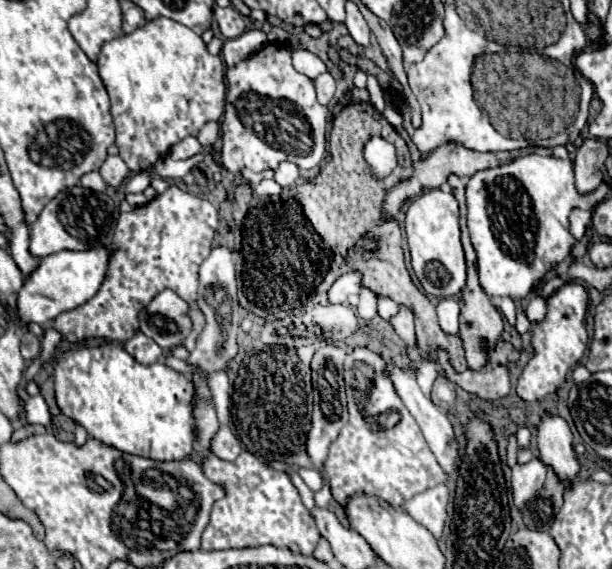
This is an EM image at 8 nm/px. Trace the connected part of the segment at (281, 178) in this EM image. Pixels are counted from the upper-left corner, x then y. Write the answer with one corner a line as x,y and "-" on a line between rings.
281,163
277,169
275,169
275,181
283,187
291,187
295,183
295,179
299,177
299,171
293,163

